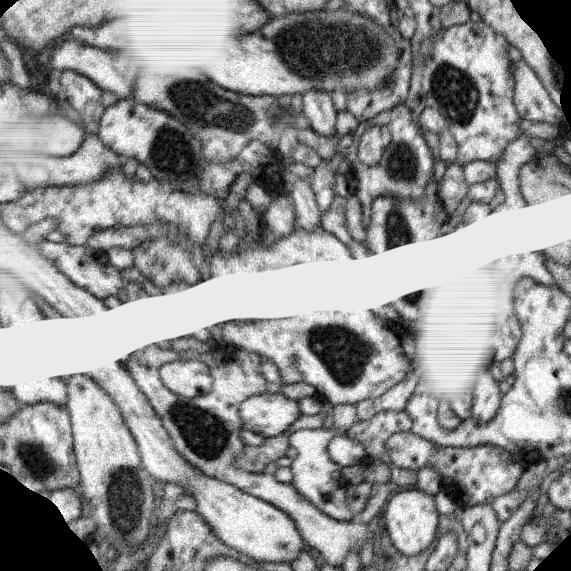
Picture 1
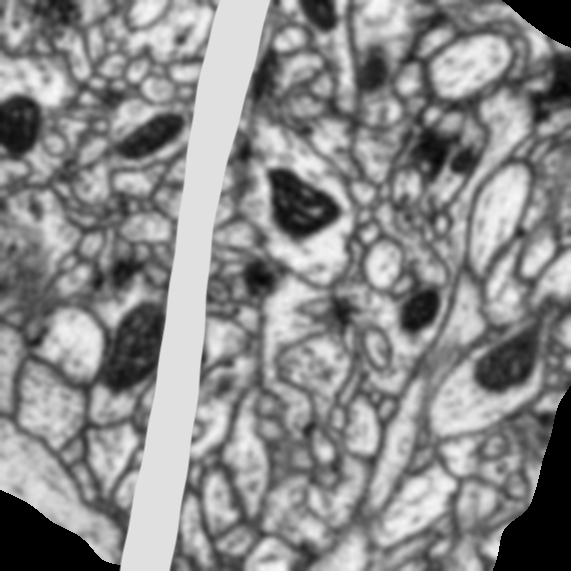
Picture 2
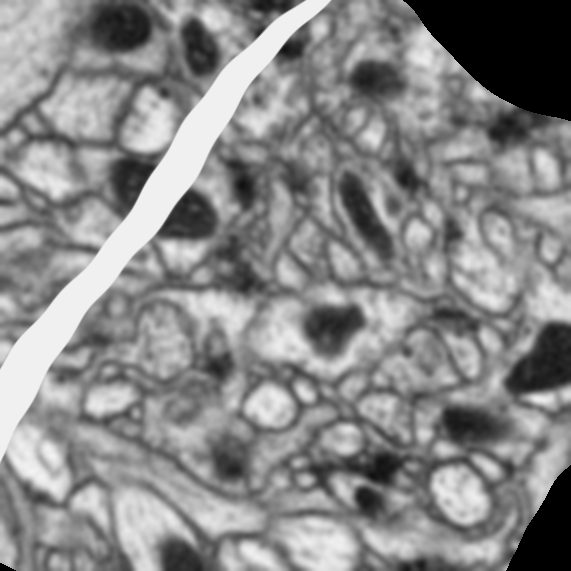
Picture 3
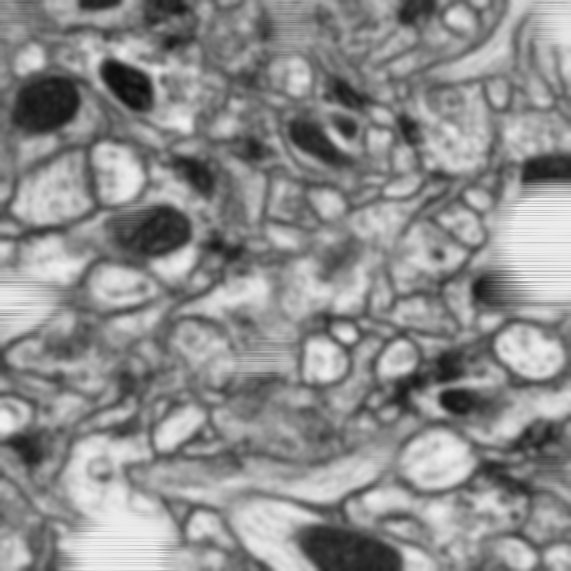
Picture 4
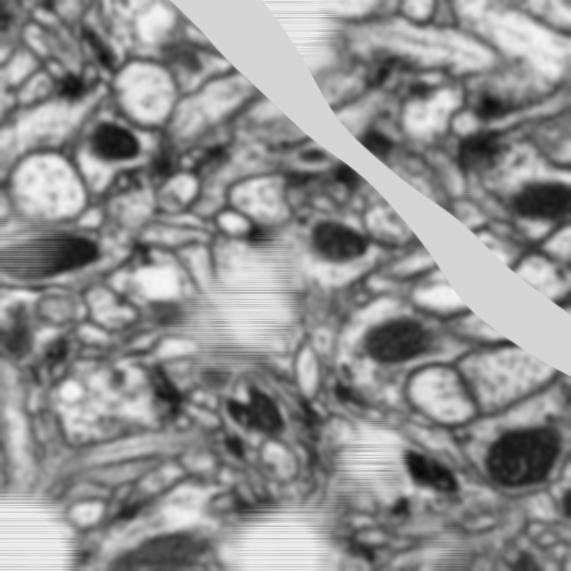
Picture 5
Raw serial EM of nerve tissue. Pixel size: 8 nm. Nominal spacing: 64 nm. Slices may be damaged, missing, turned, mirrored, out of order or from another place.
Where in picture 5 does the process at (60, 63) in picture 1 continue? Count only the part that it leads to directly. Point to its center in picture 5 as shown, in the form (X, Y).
(537, 280)

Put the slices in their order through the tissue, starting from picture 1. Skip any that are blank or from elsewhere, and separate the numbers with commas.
1, 2, 3, 4, 5

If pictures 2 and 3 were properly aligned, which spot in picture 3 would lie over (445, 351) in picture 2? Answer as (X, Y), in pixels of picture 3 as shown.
(188, 494)

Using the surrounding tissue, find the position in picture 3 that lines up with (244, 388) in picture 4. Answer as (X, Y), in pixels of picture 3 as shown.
(185, 390)

